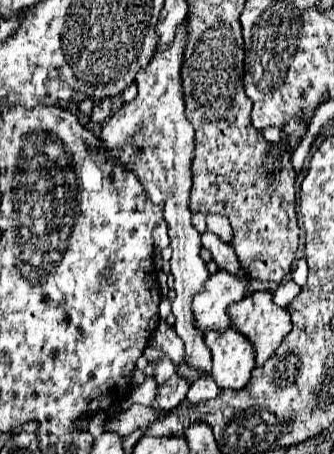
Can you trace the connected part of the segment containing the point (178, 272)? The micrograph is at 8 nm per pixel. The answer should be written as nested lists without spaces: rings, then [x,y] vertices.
[[[187,19],[177,27],[175,41],[167,47],[167,51],[157,53],[151,63],[139,71],[137,83],[137,99],[133,103],[125,103],[103,127],[101,141],[105,143],[107,155],[119,159],[133,171],[145,187],[149,187],[149,197],[155,203],[163,203],[163,217],[169,225],[169,247],[173,251],[171,257],[171,273],[175,277],[175,301],[173,301],[173,315],[175,315],[175,333],[185,343],[185,363],[199,373],[211,373],[211,353],[207,351],[205,337],[195,331],[195,319],[191,319],[191,299],[203,289],[203,283],[209,279],[209,271],[199,257],[201,243],[199,231],[191,225],[191,211],[189,211],[189,189],[191,189],[191,155],[195,147],[193,127],[185,119],[185,101],[181,89],[181,65],[183,53],[187,45]]]

